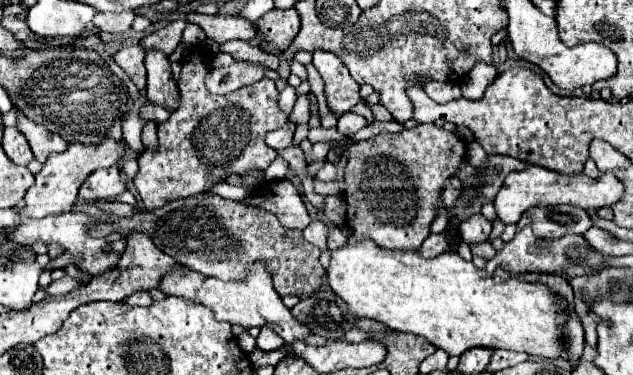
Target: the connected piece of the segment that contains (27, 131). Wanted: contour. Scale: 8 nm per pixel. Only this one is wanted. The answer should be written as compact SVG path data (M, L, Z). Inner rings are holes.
M17 111L17 129L29 141L31 151L39 163L45 163L51 153L63 153L69 147L69 143L63 137L47 131L45 125L39 125L39 123L27 119L21 111Z

